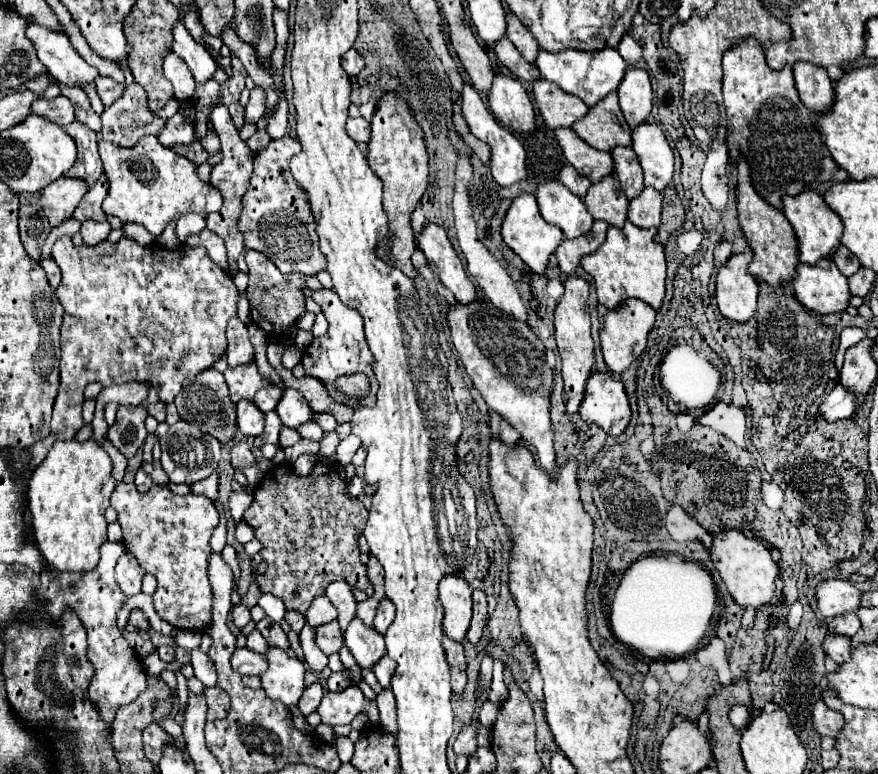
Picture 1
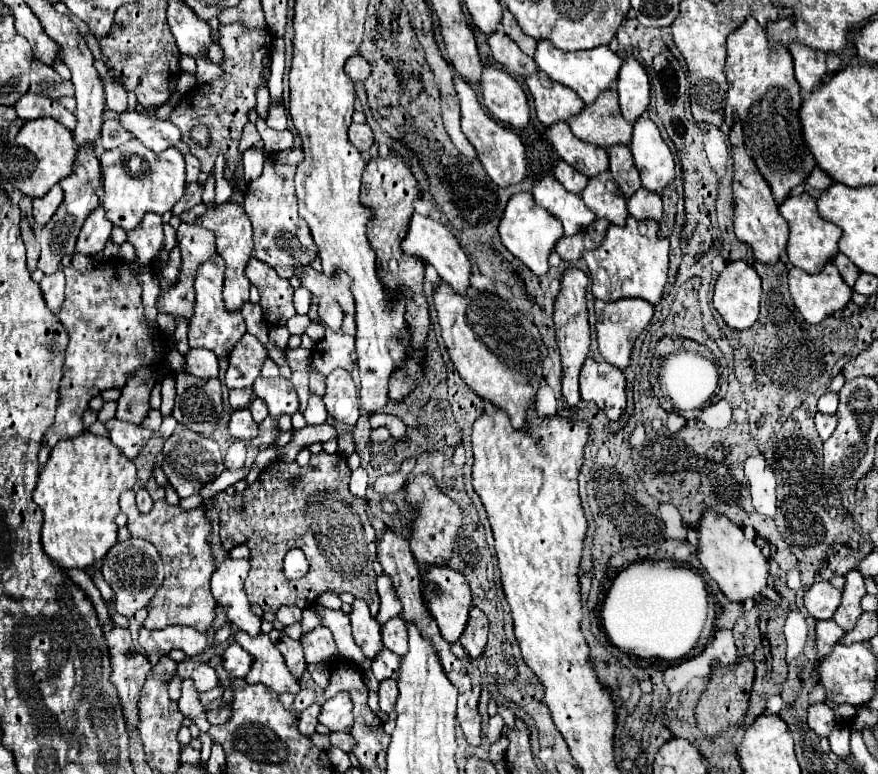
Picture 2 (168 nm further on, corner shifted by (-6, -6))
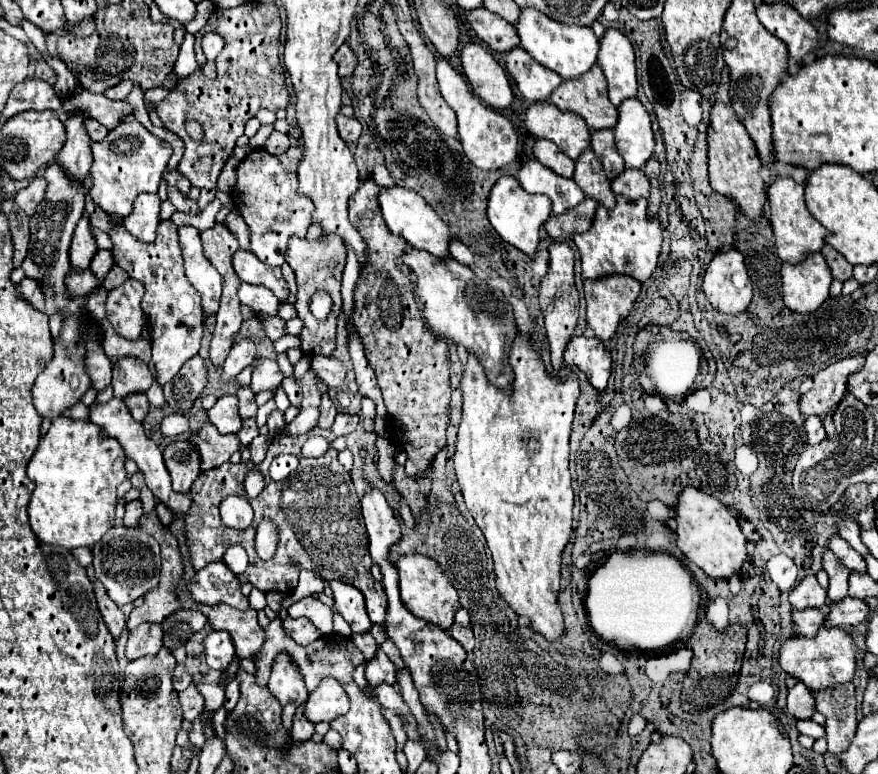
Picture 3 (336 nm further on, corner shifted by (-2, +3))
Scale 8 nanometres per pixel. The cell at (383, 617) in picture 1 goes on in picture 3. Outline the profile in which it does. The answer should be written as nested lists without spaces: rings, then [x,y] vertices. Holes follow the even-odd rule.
[[[386,639],[382,645],[380,645],[380,649],[388,655],[388,659],[398,667],[398,669],[402,669],[404,665],[402,665],[402,657],[400,657],[400,653],[398,653],[398,647],[394,645],[394,641],[392,639]]]

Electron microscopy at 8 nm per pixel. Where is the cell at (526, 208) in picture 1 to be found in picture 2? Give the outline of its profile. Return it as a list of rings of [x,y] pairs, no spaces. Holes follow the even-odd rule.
[[[518,192],[510,198],[510,202],[504,208],[498,232],[500,232],[502,244],[518,260],[522,260],[534,274],[546,274],[548,272],[548,256],[550,256],[554,244],[564,236],[562,222],[558,222],[558,218],[554,218],[546,208],[538,206],[530,192]]]

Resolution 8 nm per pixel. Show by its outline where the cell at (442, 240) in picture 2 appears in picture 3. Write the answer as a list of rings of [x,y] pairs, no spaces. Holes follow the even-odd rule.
[[[390,187],[380,193],[378,201],[382,207],[384,221],[394,235],[404,237],[408,241],[408,245],[412,245],[414,249],[428,251],[430,255],[434,255],[440,261],[446,261],[450,257],[450,241],[452,241],[450,231],[448,231],[446,223],[436,215],[436,211],[424,201],[422,195],[418,195],[410,189],[404,189],[404,187]]]

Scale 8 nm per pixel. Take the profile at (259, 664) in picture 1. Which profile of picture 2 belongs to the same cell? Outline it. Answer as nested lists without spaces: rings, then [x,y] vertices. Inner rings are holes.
[[[230,644],[222,654],[222,666],[232,678],[244,678],[250,672],[252,656],[238,644]]]

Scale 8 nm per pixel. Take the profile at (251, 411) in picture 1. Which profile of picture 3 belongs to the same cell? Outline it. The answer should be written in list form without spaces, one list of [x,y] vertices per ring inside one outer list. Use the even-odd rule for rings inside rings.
[[[224,395],[216,401],[212,409],[208,409],[208,419],[220,433],[238,433],[242,429],[242,417],[238,413],[238,397]]]

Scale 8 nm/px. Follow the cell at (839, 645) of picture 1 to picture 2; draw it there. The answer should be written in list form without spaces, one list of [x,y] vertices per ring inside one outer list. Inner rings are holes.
[[[822,620],[822,622],[816,622],[816,648],[818,648],[818,654],[820,656],[826,656],[830,654],[832,646],[836,642],[840,642],[844,630],[836,626],[834,620]]]

